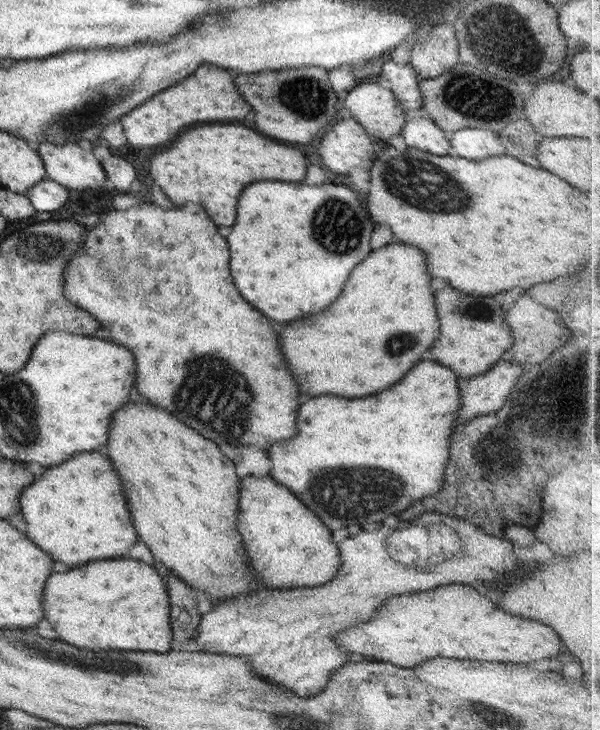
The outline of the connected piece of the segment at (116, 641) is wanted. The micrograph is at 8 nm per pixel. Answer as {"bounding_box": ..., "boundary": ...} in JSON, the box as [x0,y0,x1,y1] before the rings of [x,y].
{"bounding_box":[42,557,173,652],"boundary":[[[119,557],[118,559],[94,560],[84,566],[80,566],[80,568],[68,570],[68,572],[52,574],[52,576],[48,578],[48,584],[44,586],[44,598],[42,598],[44,618],[52,624],[52,628],[56,630],[56,634],[58,634],[60,640],[64,640],[64,642],[68,642],[68,644],[74,644],[74,646],[78,646],[78,648],[88,648],[88,650],[148,650],[148,652],[168,652],[173,638],[173,632],[170,630],[172,626],[168,624],[168,618],[170,618],[170,604],[168,604],[164,580],[162,580],[162,576],[160,576],[156,570],[160,572],[160,568],[154,567],[146,562],[128,557]]]}

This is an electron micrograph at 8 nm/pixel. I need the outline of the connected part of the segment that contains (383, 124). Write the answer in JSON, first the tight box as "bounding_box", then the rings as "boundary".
{"bounding_box":[344,83,406,142],"boundary":[[[378,83],[352,88],[344,98],[344,106],[377,142],[388,142],[401,134],[406,122],[406,110],[396,95]]]}

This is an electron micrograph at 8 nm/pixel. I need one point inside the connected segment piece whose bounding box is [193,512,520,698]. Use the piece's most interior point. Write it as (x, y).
(287, 635)

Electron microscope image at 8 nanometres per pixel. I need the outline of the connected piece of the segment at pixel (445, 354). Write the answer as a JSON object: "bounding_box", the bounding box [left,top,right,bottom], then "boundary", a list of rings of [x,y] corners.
{"bounding_box":[430,286,514,380],"boundary":[[[452,286],[435,291],[435,298],[440,318],[440,338],[430,350],[432,360],[452,368],[455,376],[462,380],[488,372],[514,341],[508,324],[504,322],[504,310],[500,304],[488,296],[466,296]]]}

